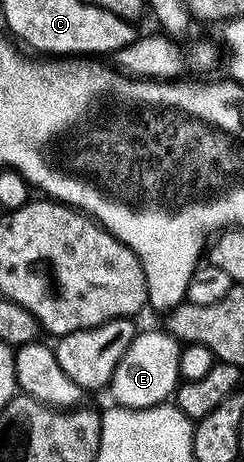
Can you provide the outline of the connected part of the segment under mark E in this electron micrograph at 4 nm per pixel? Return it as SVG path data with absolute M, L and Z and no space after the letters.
M142 330L135 337L131 349L127 349L125 356L117 362L117 367L113 371L113 381L111 384L111 392L113 391L114 399L112 402L116 406L125 407L128 411L146 411L152 407L168 404L176 396L177 388L182 382L179 361L181 360L183 347L172 335L166 333L164 330L161 331Z

